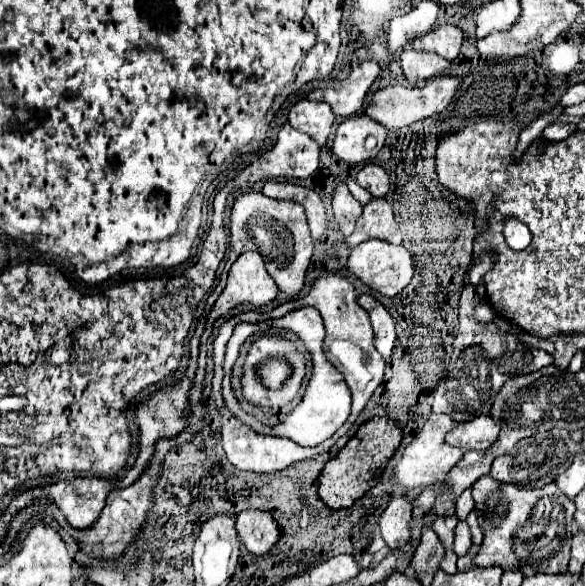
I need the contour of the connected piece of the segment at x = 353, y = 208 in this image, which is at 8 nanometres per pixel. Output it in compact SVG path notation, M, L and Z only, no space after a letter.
M339 183L333 191L333 215L335 221L339 223L339 229L343 231L343 235L351 235L355 221L359 219L359 215L363 213L363 207L359 205L359 201L349 193L345 183Z

